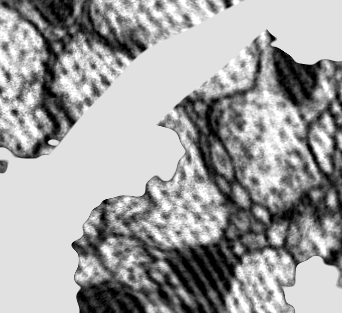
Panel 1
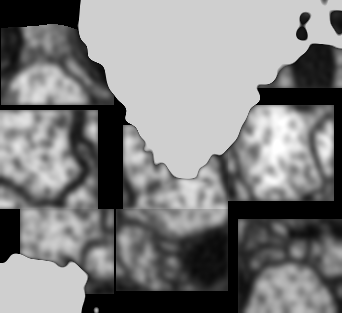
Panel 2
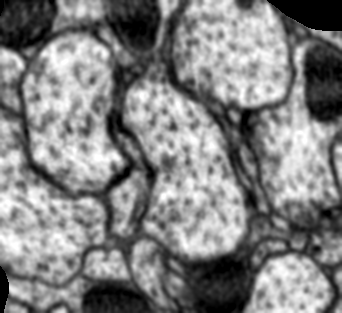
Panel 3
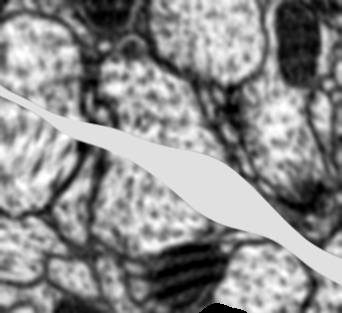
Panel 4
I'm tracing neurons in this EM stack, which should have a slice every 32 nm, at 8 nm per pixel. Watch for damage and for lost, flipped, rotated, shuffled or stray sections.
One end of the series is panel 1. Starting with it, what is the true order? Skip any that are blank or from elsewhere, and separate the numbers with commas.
1, 2, 3, 4

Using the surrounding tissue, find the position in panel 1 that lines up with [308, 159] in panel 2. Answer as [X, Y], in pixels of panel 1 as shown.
[305, 156]

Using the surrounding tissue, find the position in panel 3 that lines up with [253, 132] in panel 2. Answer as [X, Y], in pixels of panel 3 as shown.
[275, 140]

